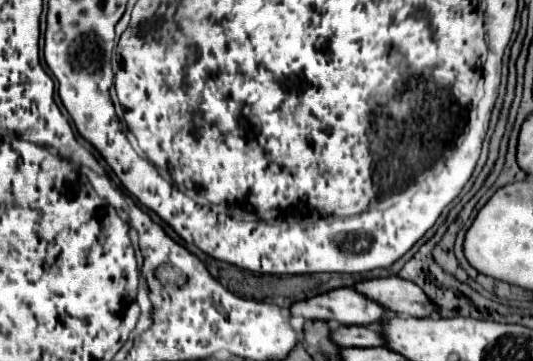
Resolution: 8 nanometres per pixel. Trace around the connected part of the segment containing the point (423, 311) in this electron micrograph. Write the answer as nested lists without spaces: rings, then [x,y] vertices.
[[[383,277],[355,283],[357,293],[365,293],[371,301],[385,305],[385,309],[397,315],[409,317],[433,317],[437,315],[437,307],[429,301],[429,297],[411,281],[399,277]]]

